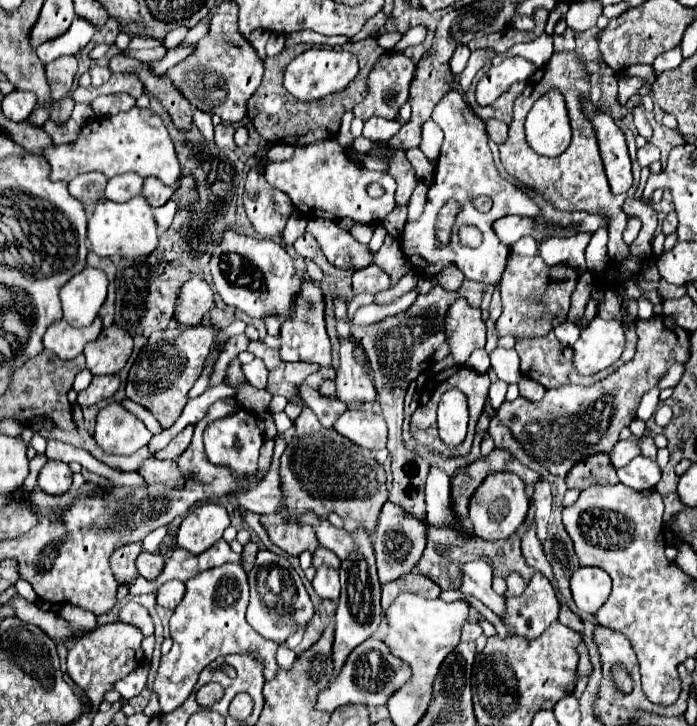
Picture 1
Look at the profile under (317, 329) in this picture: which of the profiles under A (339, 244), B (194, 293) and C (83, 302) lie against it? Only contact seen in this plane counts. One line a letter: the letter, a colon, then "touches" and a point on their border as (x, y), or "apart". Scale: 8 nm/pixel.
A: apart
B: apart
C: apart

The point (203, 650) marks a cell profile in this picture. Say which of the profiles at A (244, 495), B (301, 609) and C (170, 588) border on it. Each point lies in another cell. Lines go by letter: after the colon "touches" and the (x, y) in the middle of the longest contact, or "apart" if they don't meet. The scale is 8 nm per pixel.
A: apart
B: touches (247, 619)
C: touches (183, 596)

